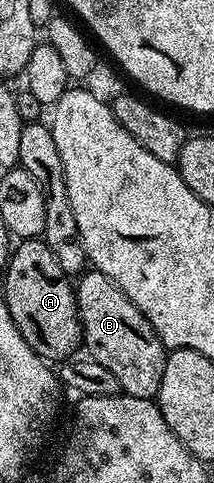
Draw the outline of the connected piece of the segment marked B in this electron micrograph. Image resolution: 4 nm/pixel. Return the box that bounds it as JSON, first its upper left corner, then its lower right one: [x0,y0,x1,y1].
[74,268,169,398]

